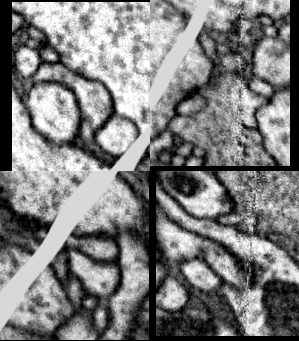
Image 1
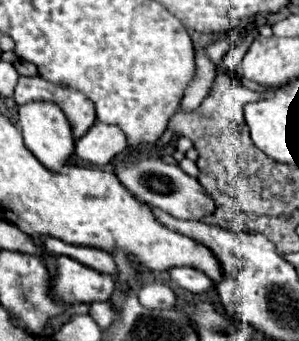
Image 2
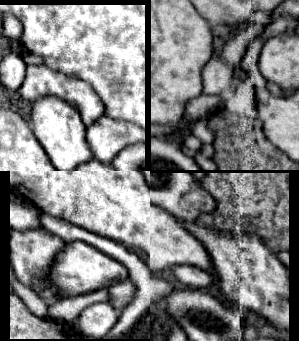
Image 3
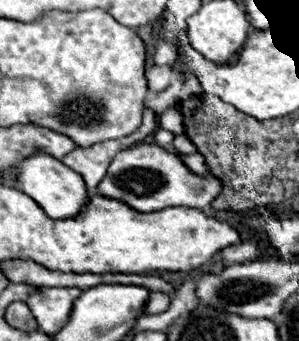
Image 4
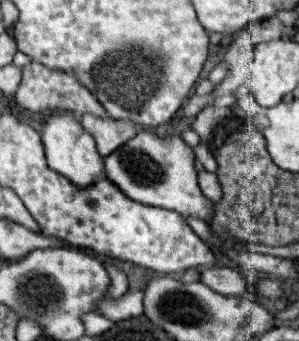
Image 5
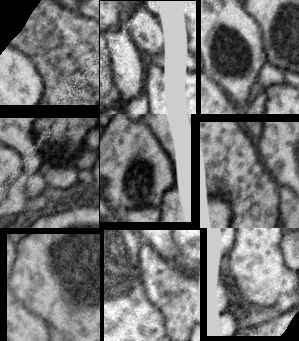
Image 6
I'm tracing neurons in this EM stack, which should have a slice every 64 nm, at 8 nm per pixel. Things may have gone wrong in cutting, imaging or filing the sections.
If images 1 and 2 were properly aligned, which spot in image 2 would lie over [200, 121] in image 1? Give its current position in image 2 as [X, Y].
[196, 120]

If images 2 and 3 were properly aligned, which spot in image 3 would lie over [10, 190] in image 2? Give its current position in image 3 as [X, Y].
[33, 171]

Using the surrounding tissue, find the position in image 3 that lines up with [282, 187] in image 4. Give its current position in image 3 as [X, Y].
[266, 237]

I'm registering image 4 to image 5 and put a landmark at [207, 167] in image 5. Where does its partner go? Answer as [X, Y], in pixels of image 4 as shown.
[190, 154]

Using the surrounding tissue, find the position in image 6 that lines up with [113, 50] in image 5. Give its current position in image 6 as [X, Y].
[95, 292]

